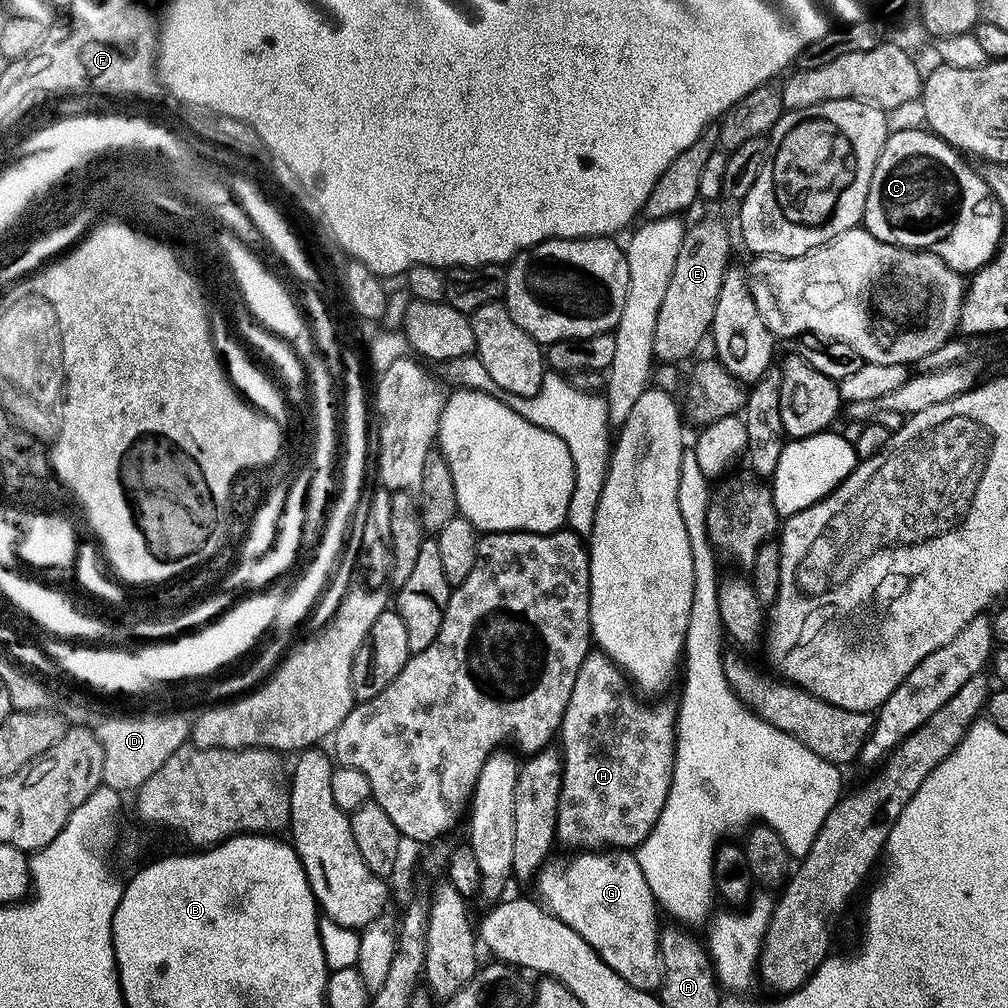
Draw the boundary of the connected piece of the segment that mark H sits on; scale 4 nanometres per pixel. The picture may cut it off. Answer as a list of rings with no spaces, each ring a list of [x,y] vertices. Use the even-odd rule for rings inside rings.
[[[599,650],[588,653],[578,670],[578,678],[574,678],[574,691],[570,693],[570,702],[566,706],[566,714],[560,723],[558,733],[558,751],[564,761],[562,786],[558,794],[558,818],[556,819],[557,841],[571,850],[635,850],[640,847],[650,834],[650,830],[658,822],[662,806],[668,797],[672,785],[672,768],[676,764],[676,713],[677,705],[672,704],[635,704],[630,693],[624,689],[625,677],[616,663]]]

